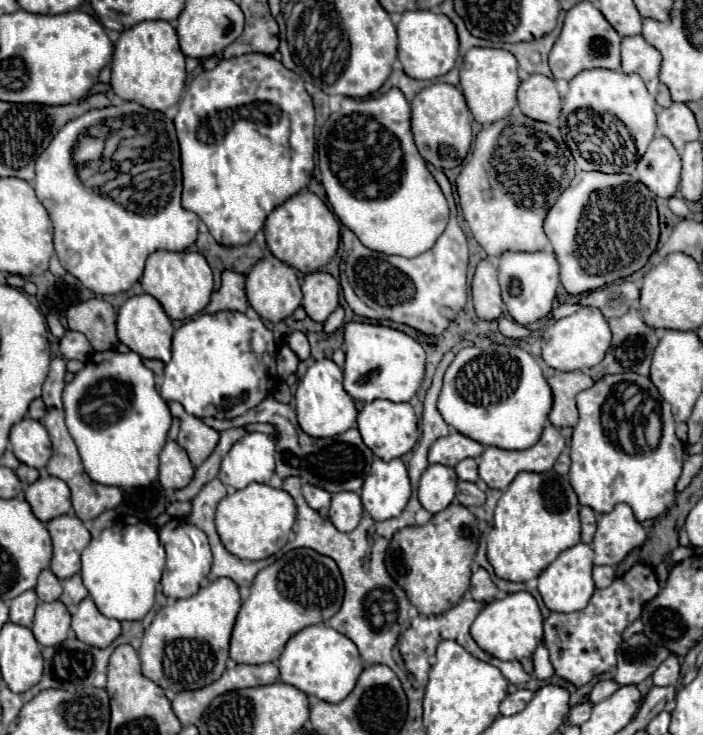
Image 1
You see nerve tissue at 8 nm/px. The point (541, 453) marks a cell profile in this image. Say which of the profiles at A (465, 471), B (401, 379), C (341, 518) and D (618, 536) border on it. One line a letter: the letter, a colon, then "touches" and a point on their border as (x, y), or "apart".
A: touches (477, 470)
B: apart
C: apart
D: apart

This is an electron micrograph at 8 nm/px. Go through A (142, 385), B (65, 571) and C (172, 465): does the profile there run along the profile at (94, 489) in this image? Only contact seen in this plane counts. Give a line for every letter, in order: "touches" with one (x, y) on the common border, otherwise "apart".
A: touches (81, 460)
B: touches (78, 517)
C: apart

